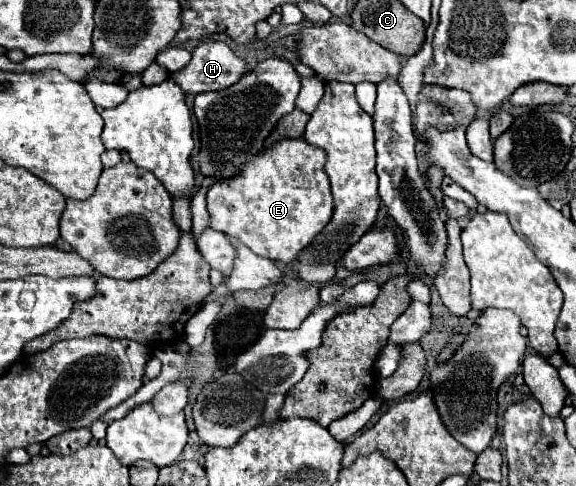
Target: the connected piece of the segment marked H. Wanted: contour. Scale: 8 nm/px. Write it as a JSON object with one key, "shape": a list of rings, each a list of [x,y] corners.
{"shape":[[[209,40],[209,42],[199,44],[197,48],[193,48],[189,64],[183,70],[179,70],[179,72],[175,72],[171,76],[175,78],[177,86],[183,90],[185,96],[197,96],[201,92],[225,90],[225,88],[233,86],[245,72],[247,72],[245,58],[239,58],[225,42],[221,42],[221,40]]]}

